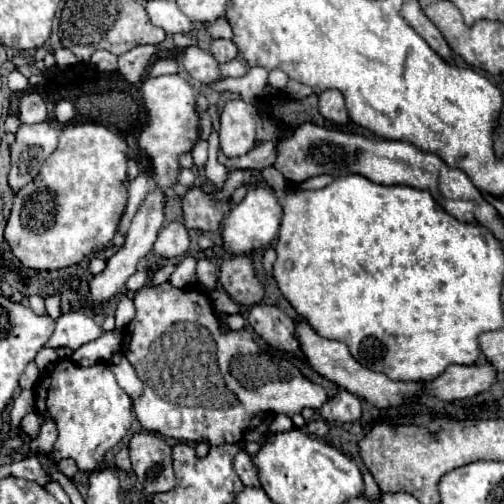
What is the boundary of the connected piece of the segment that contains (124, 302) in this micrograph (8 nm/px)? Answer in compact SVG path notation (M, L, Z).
M123 296L119 300L119 306L117 306L117 312L115 312L115 320L117 320L117 328L119 330L125 330L125 326L135 318L135 304L131 298Z

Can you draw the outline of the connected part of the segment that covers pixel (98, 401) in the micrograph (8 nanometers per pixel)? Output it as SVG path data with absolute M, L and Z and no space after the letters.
M63 358L55 364L51 374L41 376L35 394L37 412L43 420L53 420L59 430L51 454L51 460L55 462L73 458L79 470L95 470L105 462L105 454L129 432L133 420L131 398L117 384L117 378L107 364L83 368L69 358Z

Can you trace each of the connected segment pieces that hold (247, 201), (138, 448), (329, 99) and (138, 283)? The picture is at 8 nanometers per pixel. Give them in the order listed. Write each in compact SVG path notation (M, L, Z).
M251 184L247 188L245 198L235 204L223 224L223 244L227 250L231 250L233 254L249 254L257 248L267 248L275 242L275 238L279 236L279 226L281 226L281 218L283 218L283 206L275 194L273 188L263 186L263 184Z
M153 432L133 434L129 440L133 470L149 494L169 492L175 486L171 446L163 436Z
M325 90L319 94L319 112L335 122L335 124L347 124L349 116L345 110L345 100L339 90Z
M149 268L135 272L135 274L127 280L127 288L129 288L129 290L139 290L139 288L143 288L145 282L151 278L151 274L153 274L153 270L149 270Z

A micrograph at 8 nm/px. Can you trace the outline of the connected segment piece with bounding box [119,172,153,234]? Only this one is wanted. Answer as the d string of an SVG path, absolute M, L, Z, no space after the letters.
M143 172L143 174L139 174L135 180L131 180L131 186L129 186L129 202L127 202L125 214L123 214L121 224L119 224L119 232L121 232L121 234L125 234L125 232L127 232L127 228L129 228L129 224L131 224L133 214L137 212L139 204L143 202L145 194L147 194L151 188L153 188L153 180L151 180L151 176L149 176L149 174L145 174L145 172Z

